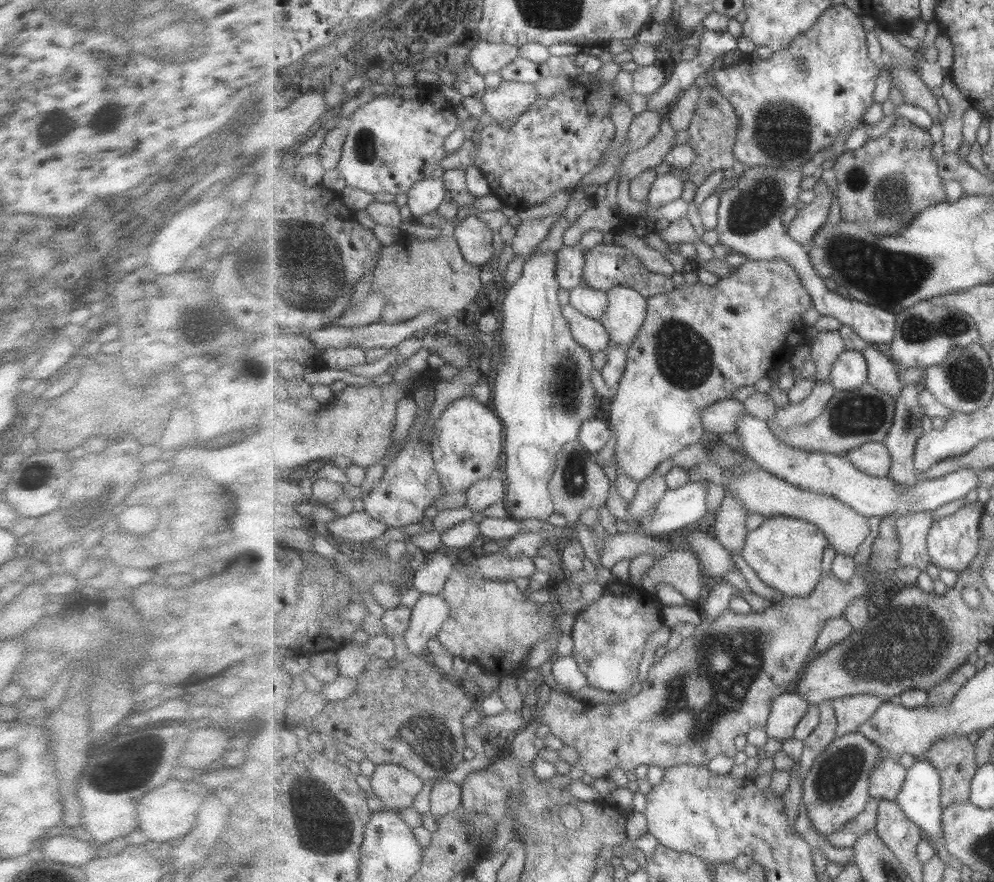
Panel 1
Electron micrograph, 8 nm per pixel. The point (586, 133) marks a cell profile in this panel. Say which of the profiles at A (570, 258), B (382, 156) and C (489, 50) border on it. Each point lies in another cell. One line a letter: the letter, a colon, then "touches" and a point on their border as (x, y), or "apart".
A: apart
B: touches (440, 162)
C: apart

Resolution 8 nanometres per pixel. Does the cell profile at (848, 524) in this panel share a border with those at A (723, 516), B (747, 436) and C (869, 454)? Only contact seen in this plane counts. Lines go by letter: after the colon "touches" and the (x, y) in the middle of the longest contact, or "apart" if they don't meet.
A: touches (739, 500)
B: touches (812, 490)
C: apart

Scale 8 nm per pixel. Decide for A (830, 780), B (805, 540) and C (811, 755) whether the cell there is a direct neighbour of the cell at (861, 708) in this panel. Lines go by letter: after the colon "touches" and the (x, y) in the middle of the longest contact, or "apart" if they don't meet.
A: touches (846, 734)
B: apart
C: touches (837, 719)

